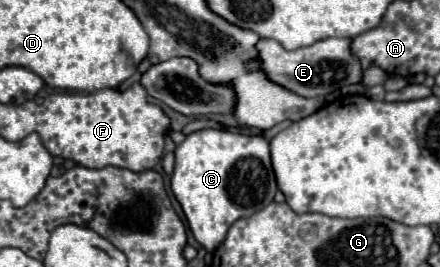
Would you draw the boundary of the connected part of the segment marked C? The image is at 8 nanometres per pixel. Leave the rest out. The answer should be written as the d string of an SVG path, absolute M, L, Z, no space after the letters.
M202 129L190 133L174 151L176 165L170 177L170 189L188 219L194 239L214 251L230 225L274 201L278 191L272 173L268 141L260 135L242 135L218 129Z

